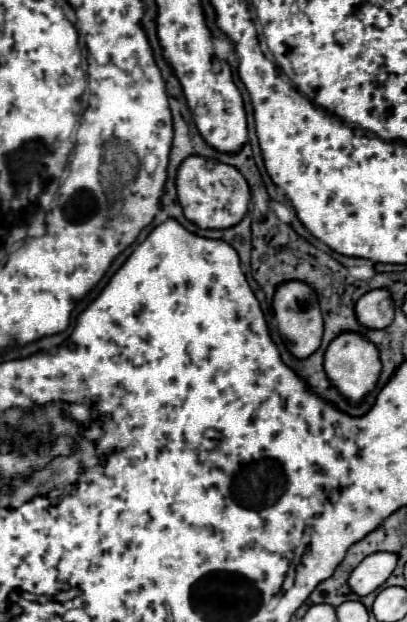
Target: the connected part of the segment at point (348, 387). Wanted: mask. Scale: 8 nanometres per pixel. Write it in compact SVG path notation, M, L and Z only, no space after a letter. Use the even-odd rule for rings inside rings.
M341 332L331 340L331 346L327 346L325 350L325 372L347 400L359 402L369 390L373 390L379 378L381 372L379 352L375 350L373 342L367 342L367 338L363 338L361 332L351 332L351 334Z

